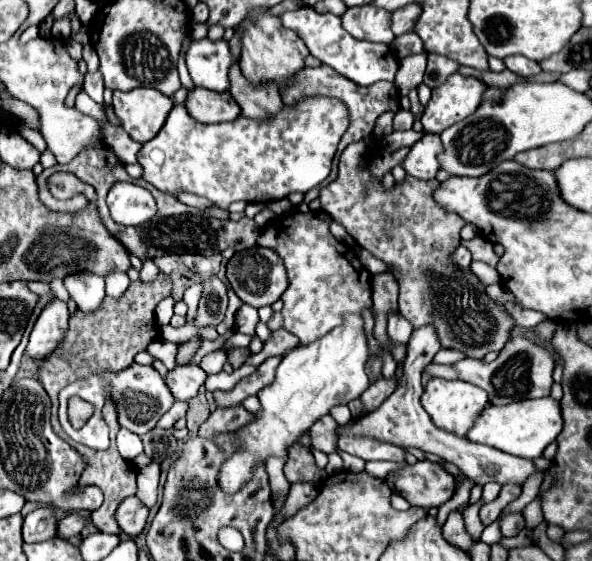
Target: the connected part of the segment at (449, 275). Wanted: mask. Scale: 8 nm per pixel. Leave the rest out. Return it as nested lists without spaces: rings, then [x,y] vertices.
[[[364,141],[350,143],[338,179],[320,193],[322,209],[344,225],[364,249],[388,265],[388,271],[400,285],[400,315],[406,317],[414,329],[434,323],[442,347],[462,351],[472,359],[484,359],[486,353],[500,351],[510,339],[516,321],[502,305],[488,297],[486,285],[480,283],[472,269],[462,269],[452,263],[466,221],[436,203],[434,191],[440,181],[420,181],[406,175],[402,183],[386,189],[382,181],[372,175],[370,163],[370,145]]]

